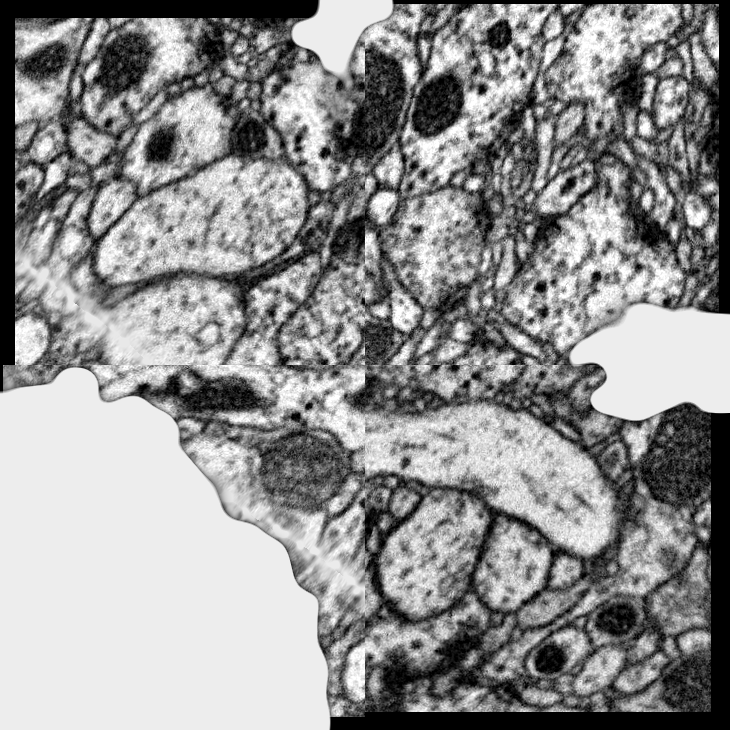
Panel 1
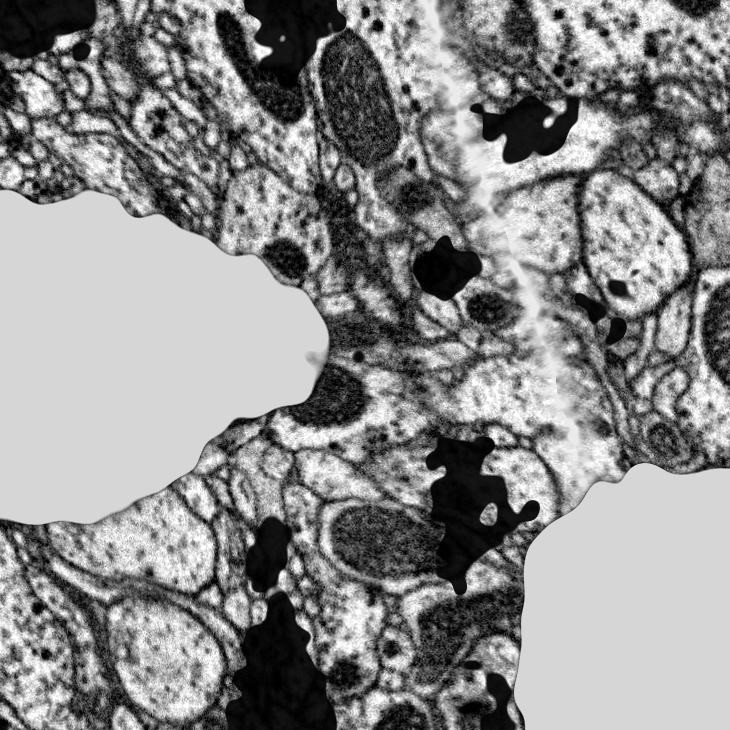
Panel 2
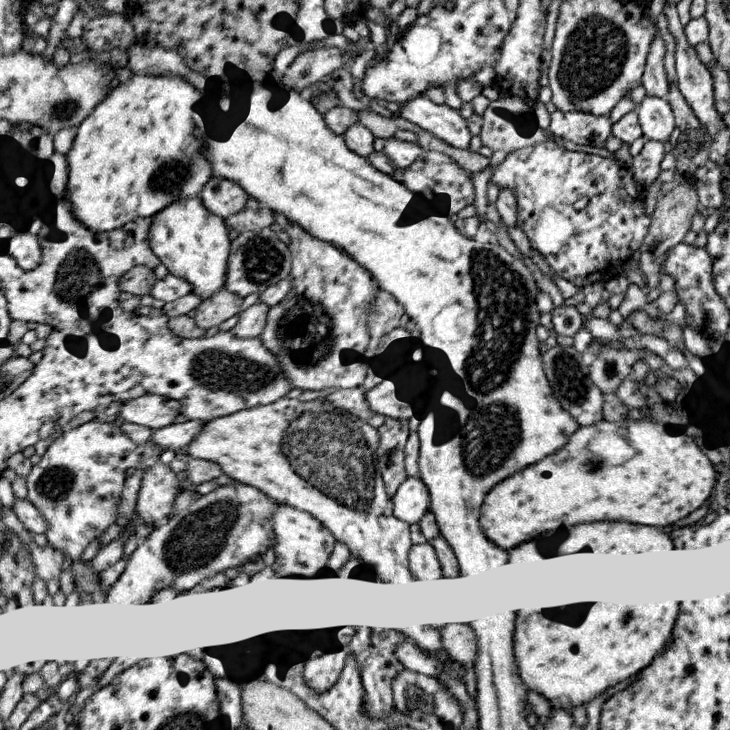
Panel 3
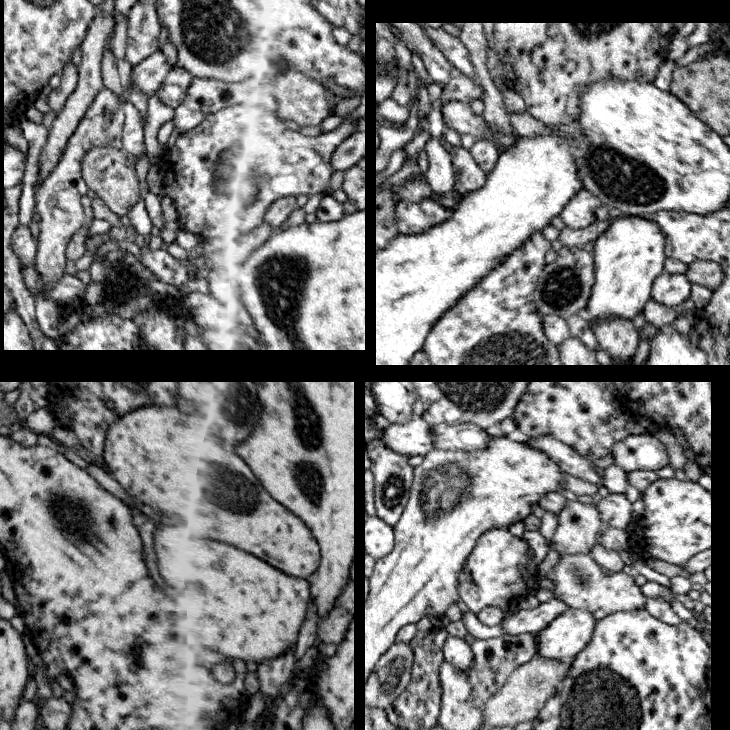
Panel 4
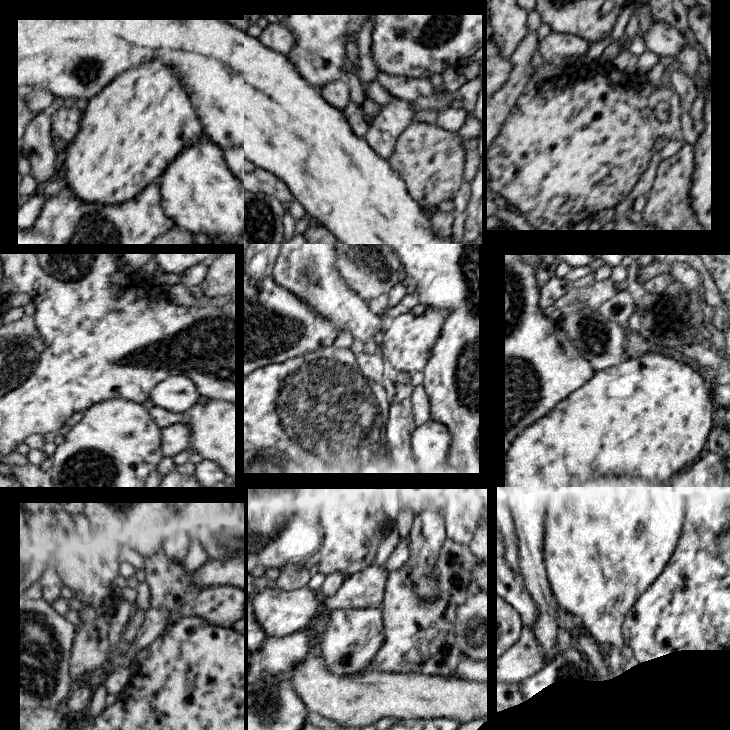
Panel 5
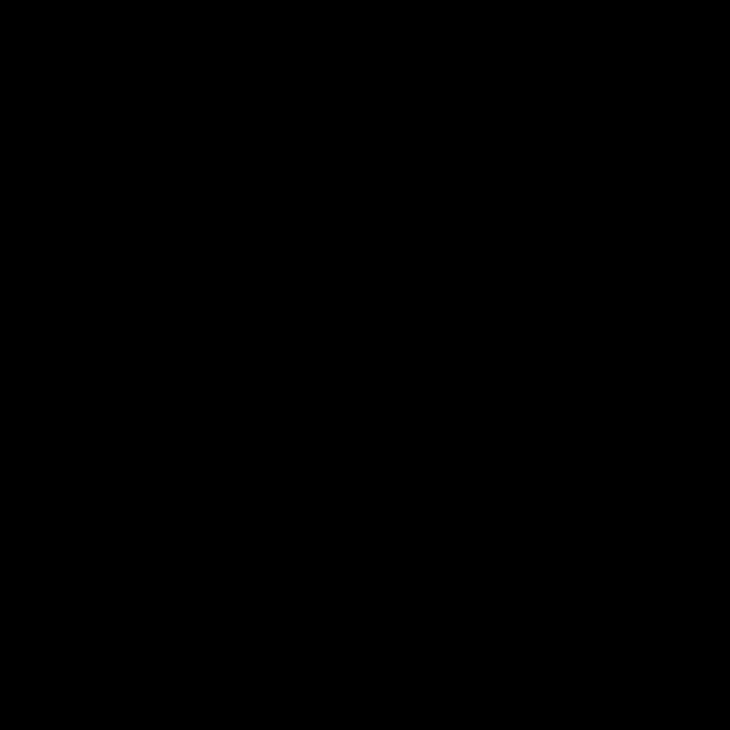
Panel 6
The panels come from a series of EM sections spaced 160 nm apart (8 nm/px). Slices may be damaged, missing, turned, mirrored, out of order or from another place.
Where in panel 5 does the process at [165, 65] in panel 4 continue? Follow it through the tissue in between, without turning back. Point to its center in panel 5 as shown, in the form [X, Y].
[662, 39]

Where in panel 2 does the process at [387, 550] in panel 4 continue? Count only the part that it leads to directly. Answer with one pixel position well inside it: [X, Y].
[195, 490]

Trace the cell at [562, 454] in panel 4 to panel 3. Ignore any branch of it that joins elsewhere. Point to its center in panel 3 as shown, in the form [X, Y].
[170, 437]

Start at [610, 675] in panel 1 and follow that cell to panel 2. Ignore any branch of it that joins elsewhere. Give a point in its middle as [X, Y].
[439, 307]

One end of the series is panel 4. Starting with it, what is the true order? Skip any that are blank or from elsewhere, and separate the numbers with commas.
4, 3, 5, 1, 2

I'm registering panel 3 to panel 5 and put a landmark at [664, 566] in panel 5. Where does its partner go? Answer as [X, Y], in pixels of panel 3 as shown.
[647, 663]

